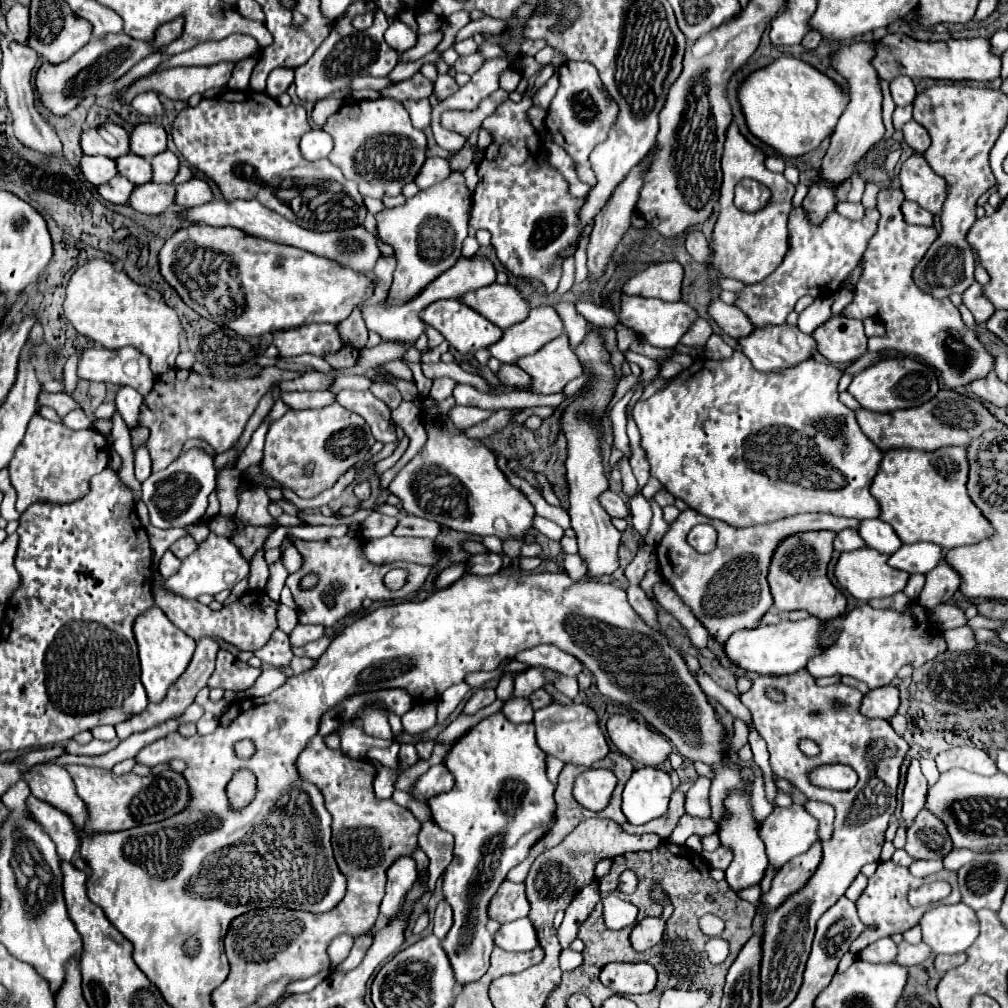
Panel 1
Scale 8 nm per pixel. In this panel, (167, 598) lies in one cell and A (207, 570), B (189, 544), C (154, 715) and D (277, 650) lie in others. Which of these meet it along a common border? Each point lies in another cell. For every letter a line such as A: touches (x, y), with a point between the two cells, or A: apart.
A: touches (174, 591)
B: apart
C: touches (208, 637)
D: touches (267, 641)

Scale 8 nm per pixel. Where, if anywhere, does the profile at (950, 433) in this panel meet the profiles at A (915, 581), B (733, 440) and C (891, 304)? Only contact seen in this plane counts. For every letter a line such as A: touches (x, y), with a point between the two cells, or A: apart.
A: apart
B: touches (866, 434)
C: touches (950, 388)

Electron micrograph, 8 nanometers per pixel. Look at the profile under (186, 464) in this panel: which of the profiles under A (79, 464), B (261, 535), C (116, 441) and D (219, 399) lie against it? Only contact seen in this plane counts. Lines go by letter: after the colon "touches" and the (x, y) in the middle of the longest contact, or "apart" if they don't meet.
A: apart
B: apart
C: touches (134, 474)
D: touches (152, 462)

